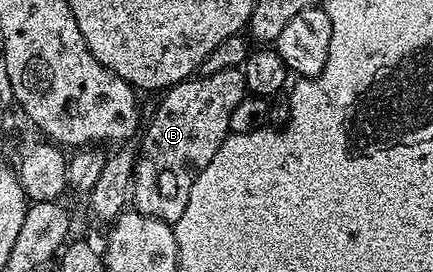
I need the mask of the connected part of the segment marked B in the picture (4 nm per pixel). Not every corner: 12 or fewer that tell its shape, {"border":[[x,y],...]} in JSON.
{"border":[[240,67],[163,92],[138,143],[135,210],[175,225],[228,138]]}

